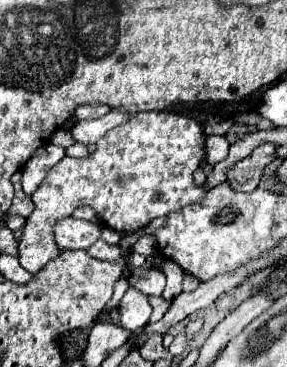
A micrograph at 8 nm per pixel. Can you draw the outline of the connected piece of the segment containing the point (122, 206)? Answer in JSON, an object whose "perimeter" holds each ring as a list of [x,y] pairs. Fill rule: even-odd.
{"perimeter":[[[141,111],[135,113],[129,121],[123,125],[111,129],[107,135],[103,135],[97,141],[95,153],[91,153],[85,159],[71,159],[63,157],[55,167],[49,169],[37,191],[31,195],[35,203],[35,211],[27,217],[27,223],[23,227],[23,237],[19,243],[19,261],[21,267],[29,273],[37,273],[43,269],[51,259],[55,259],[61,251],[55,245],[53,239],[53,225],[57,219],[63,219],[73,213],[79,205],[89,205],[97,211],[101,221],[119,231],[119,233],[133,233],[137,229],[143,229],[149,225],[151,219],[163,217],[171,211],[179,211],[185,205],[199,203],[205,195],[203,187],[193,183],[193,171],[201,165],[205,159],[205,133],[201,125],[189,117],[175,115],[169,111]]]}

